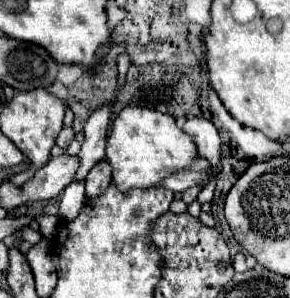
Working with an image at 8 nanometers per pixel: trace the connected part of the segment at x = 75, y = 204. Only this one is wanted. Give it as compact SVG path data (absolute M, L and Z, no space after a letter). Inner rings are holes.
M72 181L60 199L60 219L62 221L70 221L74 215L78 215L78 211L82 209L86 201L86 191L84 191L84 183L76 183Z

